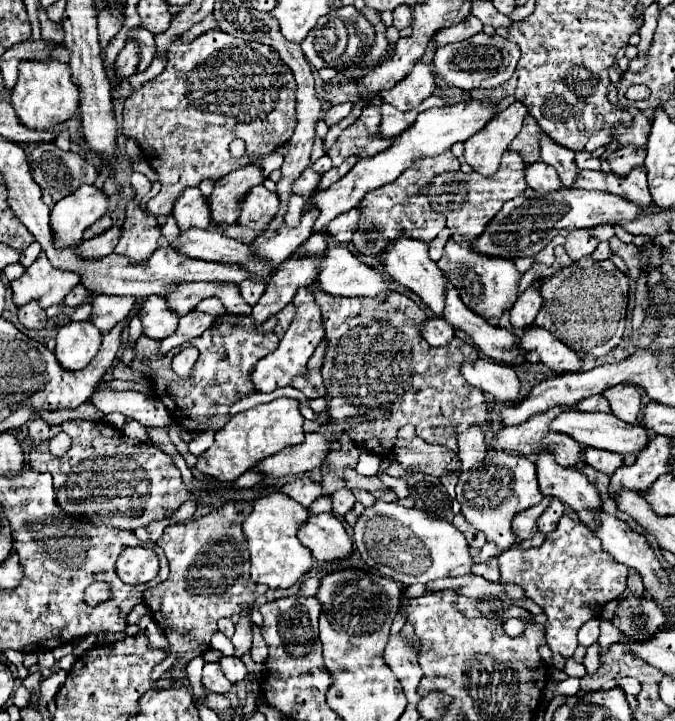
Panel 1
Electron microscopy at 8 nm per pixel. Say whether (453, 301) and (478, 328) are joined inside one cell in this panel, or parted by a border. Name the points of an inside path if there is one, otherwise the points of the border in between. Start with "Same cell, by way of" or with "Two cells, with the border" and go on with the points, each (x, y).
Same cell, by way of (460, 318)

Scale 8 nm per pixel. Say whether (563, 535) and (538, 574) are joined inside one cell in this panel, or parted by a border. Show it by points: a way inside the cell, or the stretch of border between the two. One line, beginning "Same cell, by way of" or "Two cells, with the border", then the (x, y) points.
Same cell, by way of (544, 570)

